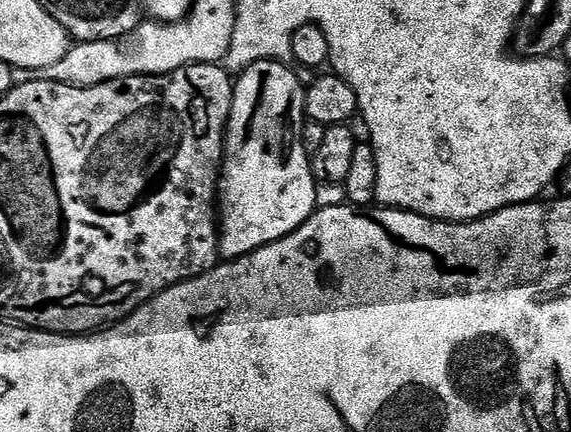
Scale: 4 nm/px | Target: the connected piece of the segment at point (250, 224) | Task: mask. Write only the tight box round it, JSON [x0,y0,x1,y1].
[219,59,318,261]

